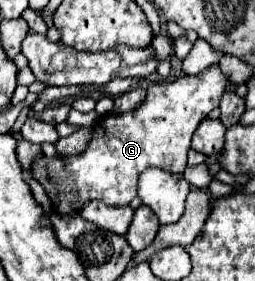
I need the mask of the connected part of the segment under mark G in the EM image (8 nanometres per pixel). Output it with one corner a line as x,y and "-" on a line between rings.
219,64
195,76
181,76
171,84
151,84
139,108
121,116
103,116
95,122
93,138
83,154
71,158
39,156
33,164
33,176
45,188
55,212
63,216
77,214
87,200
95,198
113,206
125,206
137,196
137,180
143,170
155,166
173,174
183,174
191,136
201,120
219,106
227,86
229,78
221,72

